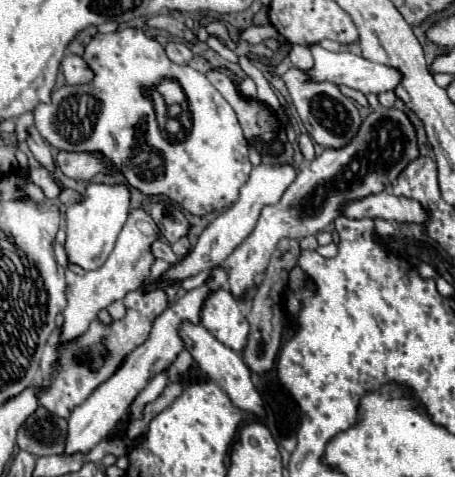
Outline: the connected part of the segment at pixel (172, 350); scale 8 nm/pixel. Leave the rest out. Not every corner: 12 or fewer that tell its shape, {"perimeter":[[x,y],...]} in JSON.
{"perimeter":[[227,284],[203,286],[157,316],[147,342],[69,416],[63,454],[87,454],[125,418],[137,390],[185,348],[183,322]]}

